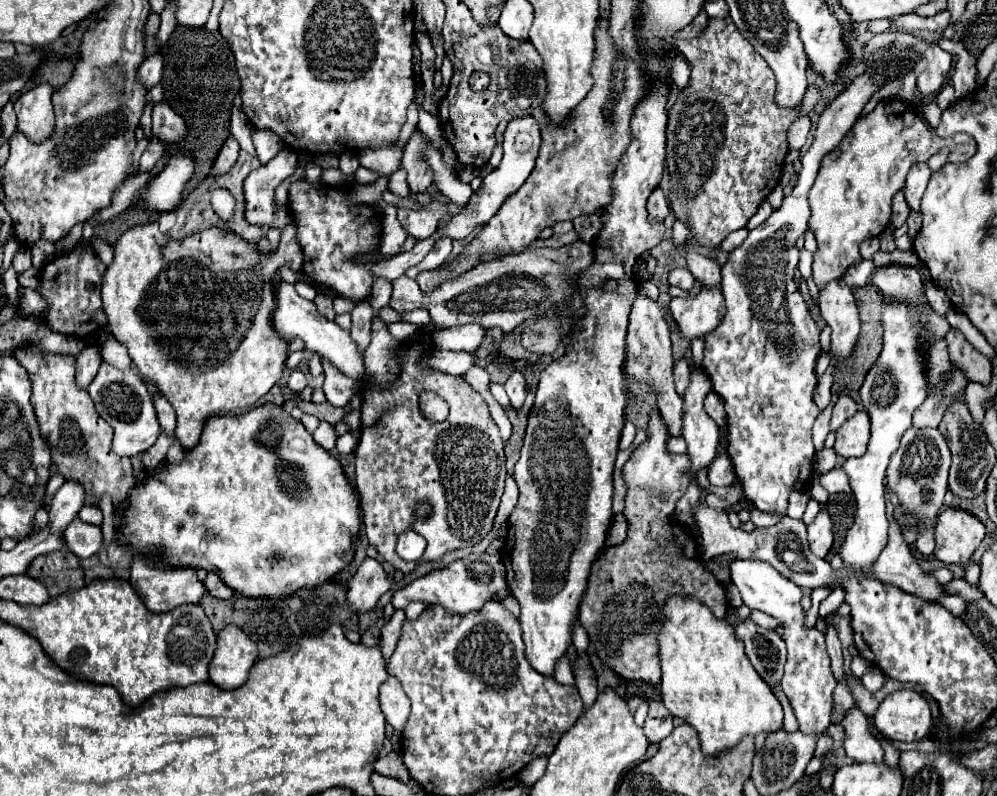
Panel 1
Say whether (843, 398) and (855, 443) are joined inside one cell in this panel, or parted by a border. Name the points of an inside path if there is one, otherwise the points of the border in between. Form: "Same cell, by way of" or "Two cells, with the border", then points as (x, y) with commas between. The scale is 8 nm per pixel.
Two cells, with the border (835, 431), (838, 431), (842, 427), (842, 424), (848, 418), (851, 418), (852, 416), (854, 416), (854, 414), (856, 414), (856, 412), (859, 411)

